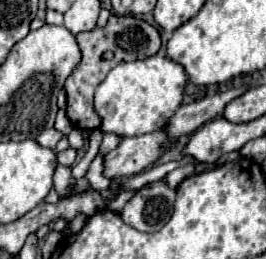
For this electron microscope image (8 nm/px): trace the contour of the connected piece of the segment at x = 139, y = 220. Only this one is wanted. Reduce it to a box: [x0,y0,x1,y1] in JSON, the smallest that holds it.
[121,180,175,232]

